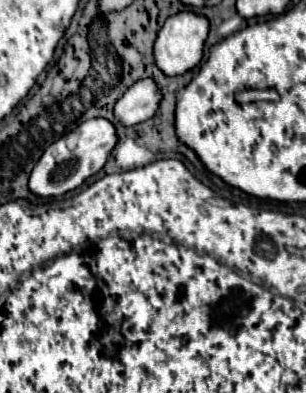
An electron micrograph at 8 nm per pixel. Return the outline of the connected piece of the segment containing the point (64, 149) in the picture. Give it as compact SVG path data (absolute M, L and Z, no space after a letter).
M92 118L82 122L82 126L78 126L74 132L70 132L68 136L60 138L58 142L50 144L44 150L42 158L38 160L38 164L30 174L30 190L36 196L62 196L68 190L78 188L84 180L96 176L104 168L116 144L118 144L118 134L110 120Z

